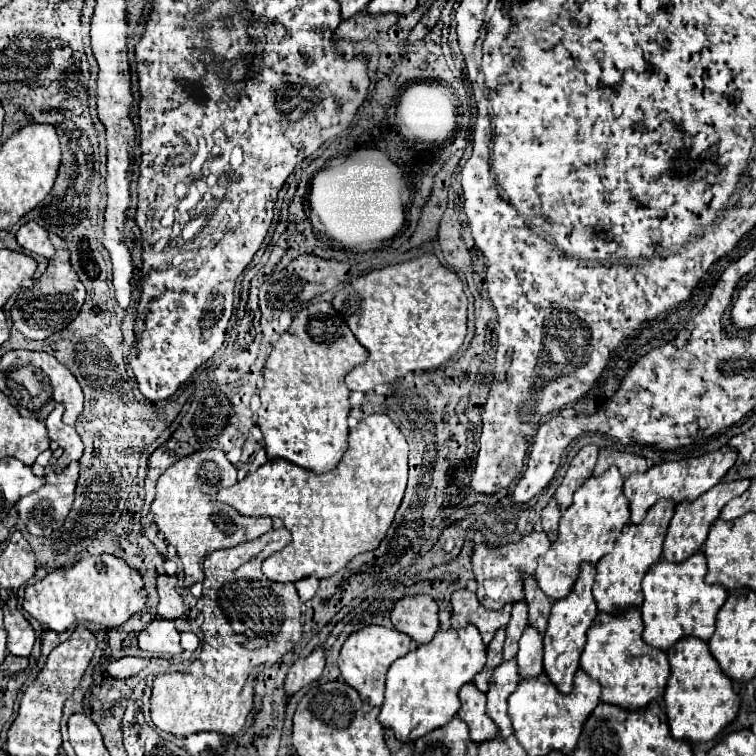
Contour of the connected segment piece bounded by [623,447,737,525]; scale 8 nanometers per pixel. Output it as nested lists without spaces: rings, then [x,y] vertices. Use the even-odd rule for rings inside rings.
[[[721,449],[713,451],[709,455],[703,455],[701,459],[681,459],[681,461],[665,461],[659,463],[657,467],[651,467],[645,473],[635,473],[625,479],[623,483],[623,493],[629,499],[629,511],[631,511],[631,525],[639,525],[645,519],[645,513],[659,501],[667,499],[673,501],[675,505],[693,501],[705,491],[709,491],[713,485],[717,485],[723,475],[735,465],[737,461],[737,451],[733,449]]]

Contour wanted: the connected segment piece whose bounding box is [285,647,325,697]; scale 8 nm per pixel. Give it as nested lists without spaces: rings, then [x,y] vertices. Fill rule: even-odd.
[[[323,647],[315,649],[305,659],[297,659],[291,665],[291,669],[289,669],[287,677],[285,677],[285,695],[291,697],[297,691],[301,691],[305,685],[317,681],[321,677],[321,673],[323,673],[323,667],[325,667],[325,651],[323,651]]]

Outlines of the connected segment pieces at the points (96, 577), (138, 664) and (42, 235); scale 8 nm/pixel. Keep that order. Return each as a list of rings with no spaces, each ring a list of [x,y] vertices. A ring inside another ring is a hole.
[[[89,555],[71,569],[55,569],[43,581],[29,585],[23,609],[51,631],[67,631],[77,621],[93,621],[105,627],[119,627],[139,613],[147,603],[147,591],[135,569],[115,555]]]
[[[123,657],[119,661],[113,661],[109,665],[109,675],[113,679],[127,679],[131,675],[137,675],[143,667],[149,665],[149,659],[141,659],[141,657]]]
[[[27,221],[25,225],[21,225],[21,229],[17,231],[17,243],[21,249],[37,253],[45,259],[51,259],[55,255],[55,249],[47,237],[47,231],[35,221]]]

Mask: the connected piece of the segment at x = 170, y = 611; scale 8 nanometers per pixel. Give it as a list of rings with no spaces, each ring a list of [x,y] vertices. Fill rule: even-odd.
[[[159,575],[157,577],[157,591],[159,591],[159,607],[157,613],[161,619],[179,619],[185,613],[185,605],[181,595],[175,589],[177,577]]]

